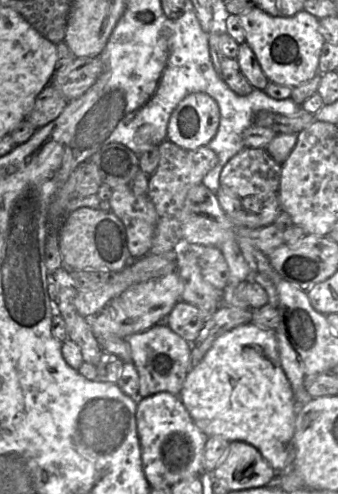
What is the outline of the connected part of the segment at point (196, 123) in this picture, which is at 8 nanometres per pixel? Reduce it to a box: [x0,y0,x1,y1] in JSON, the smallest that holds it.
[167,92,220,149]

